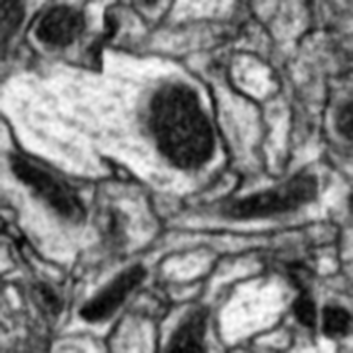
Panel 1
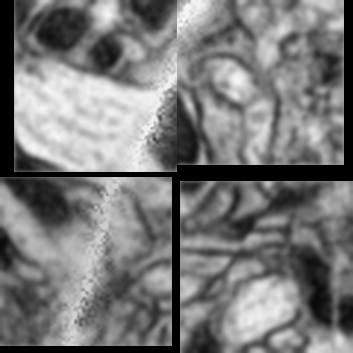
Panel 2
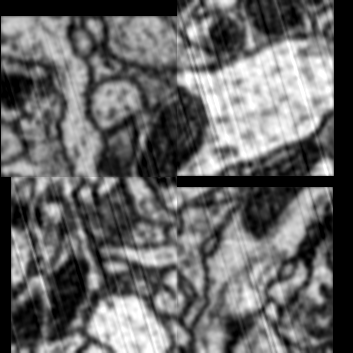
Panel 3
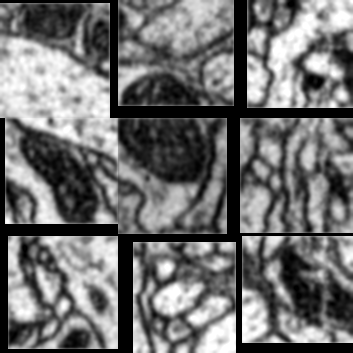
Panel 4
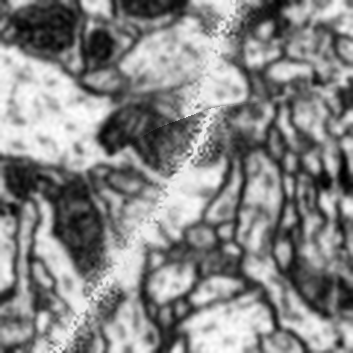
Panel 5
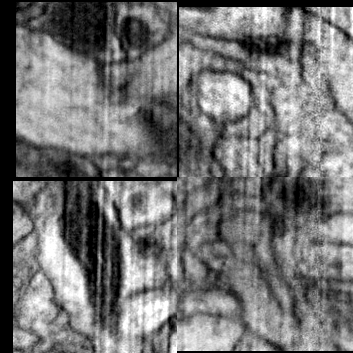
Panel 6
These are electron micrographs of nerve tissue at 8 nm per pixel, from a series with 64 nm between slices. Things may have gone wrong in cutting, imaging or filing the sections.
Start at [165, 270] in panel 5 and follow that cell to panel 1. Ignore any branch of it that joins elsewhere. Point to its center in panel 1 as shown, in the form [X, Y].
[191, 265]

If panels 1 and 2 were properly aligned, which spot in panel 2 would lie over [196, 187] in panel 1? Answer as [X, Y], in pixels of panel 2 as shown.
[192, 208]

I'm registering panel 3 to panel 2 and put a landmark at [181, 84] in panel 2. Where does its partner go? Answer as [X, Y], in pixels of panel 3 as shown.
[154, 108]

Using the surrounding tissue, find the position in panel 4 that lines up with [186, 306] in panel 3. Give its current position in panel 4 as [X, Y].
[160, 302]

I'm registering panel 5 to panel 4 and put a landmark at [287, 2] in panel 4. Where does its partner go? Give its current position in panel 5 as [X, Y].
[268, 8]

